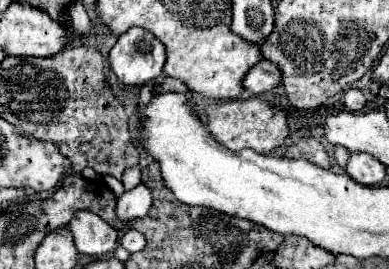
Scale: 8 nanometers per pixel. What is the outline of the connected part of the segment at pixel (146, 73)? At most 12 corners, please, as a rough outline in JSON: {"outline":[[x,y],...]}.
{"outline":[[132,27],[108,61],[120,83],[142,87],[162,73],[164,45]]}

